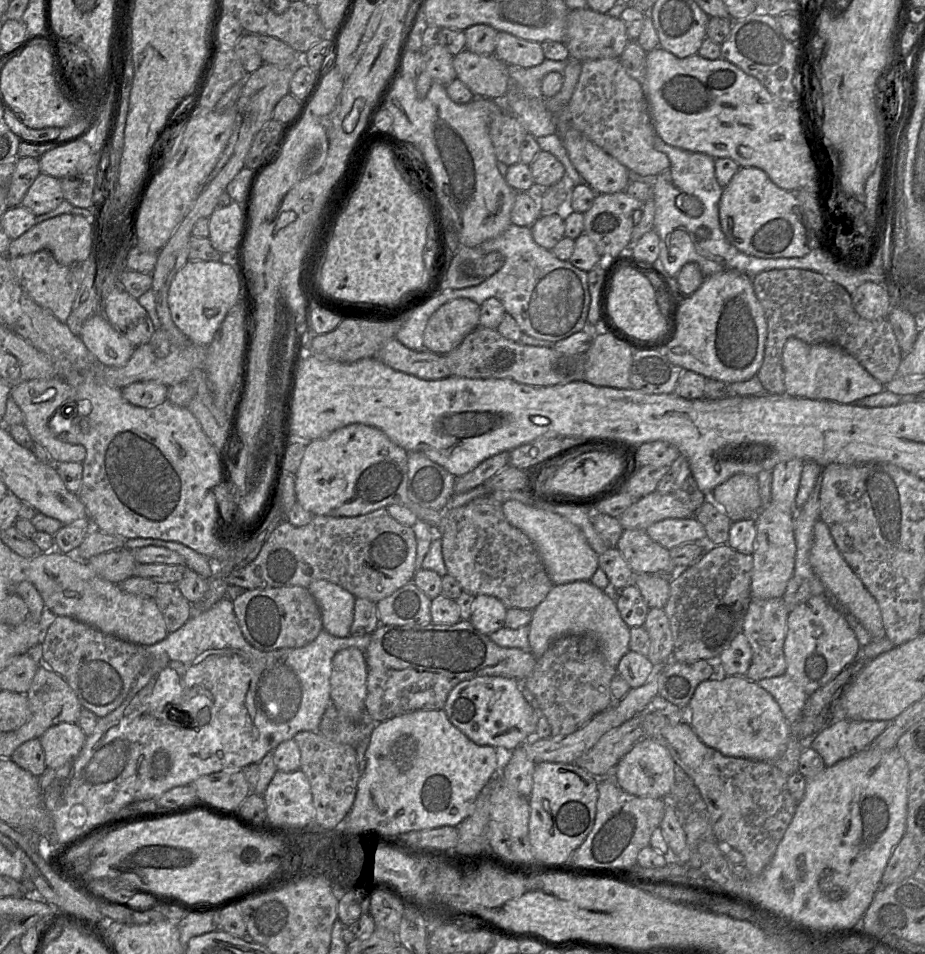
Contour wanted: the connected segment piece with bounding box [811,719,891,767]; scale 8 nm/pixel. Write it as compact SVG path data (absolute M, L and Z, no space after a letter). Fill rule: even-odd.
M836 719L812 741L811 748L819 753L826 767L868 748L890 725L886 720Z

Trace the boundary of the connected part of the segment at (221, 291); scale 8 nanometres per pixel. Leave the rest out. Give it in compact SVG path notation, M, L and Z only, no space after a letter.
M187 261L174 276L168 291L171 318L192 342L209 345L228 311L239 301L236 270L220 261Z

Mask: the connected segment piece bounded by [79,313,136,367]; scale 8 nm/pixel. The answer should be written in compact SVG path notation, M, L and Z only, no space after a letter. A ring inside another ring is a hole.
M94 313L82 324L79 337L103 365L110 367L122 367L127 364L136 348L125 336L113 328L102 313Z

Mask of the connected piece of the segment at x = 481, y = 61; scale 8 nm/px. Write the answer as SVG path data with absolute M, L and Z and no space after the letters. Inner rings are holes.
M464 49L454 56L459 79L475 97L502 100L508 90L509 65L493 55L479 55Z

